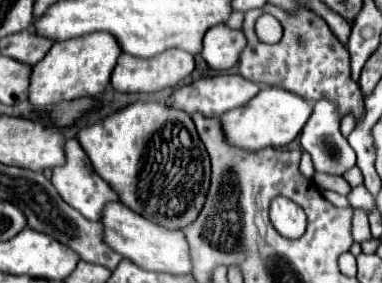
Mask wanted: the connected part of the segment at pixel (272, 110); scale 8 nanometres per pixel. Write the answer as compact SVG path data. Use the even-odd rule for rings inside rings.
M266 87L254 99L250 99L250 103L246 103L244 107L224 113L220 121L224 127L226 139L232 145L248 149L248 151L258 151L264 147L284 147L292 143L300 135L312 111L314 111L314 105L310 101L280 87Z

